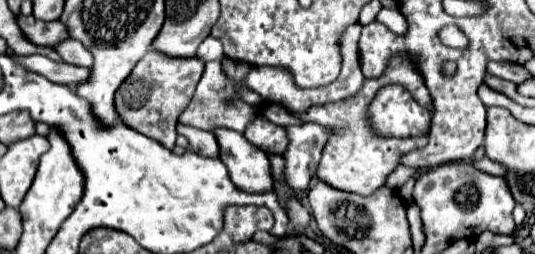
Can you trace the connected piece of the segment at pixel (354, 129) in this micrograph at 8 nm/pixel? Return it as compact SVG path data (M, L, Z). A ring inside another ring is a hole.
M395 60L395 64L391 64L391 68L387 68L387 72L381 75L381 78L365 78L363 92L359 92L359 96L355 96L355 100L311 106L301 114L289 110L289 114L297 116L301 122L313 122L313 124L321 124L325 128L331 128L331 134L325 142L317 172L315 172L317 180L329 184L331 188L343 190L343 192L353 192L353 194L367 196L367 194L375 192L377 188L385 186L387 176L395 170L395 166L399 166L399 158L403 154L427 146L429 132L423 134L423 136L413 136L413 138L393 138L393 136L381 136L371 128L371 120L367 116L367 109L371 100L375 98L377 91L387 84L401 84L405 90L411 92L411 96L421 106L433 114L434 107L431 110L431 98L429 98L429 92L425 88L425 84L423 84L423 78L419 76L419 72L415 72L415 68L411 68L411 64L407 64L407 60Z

